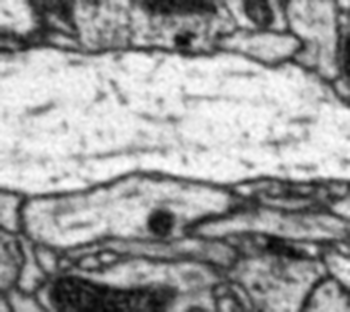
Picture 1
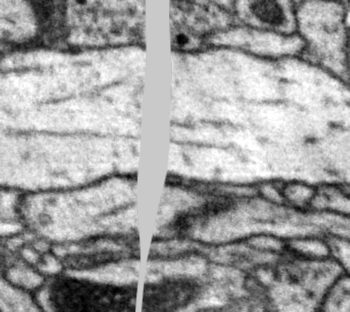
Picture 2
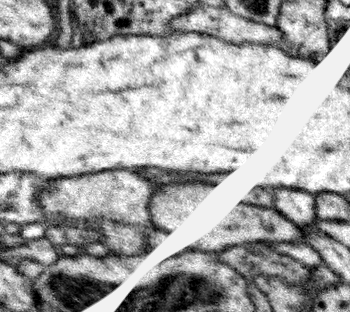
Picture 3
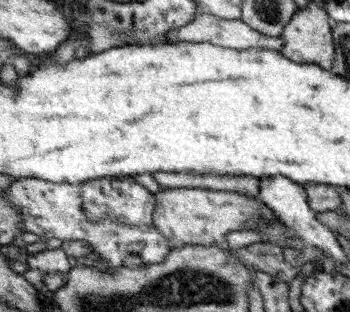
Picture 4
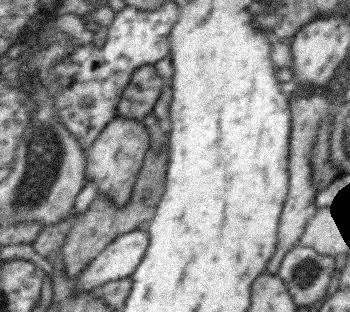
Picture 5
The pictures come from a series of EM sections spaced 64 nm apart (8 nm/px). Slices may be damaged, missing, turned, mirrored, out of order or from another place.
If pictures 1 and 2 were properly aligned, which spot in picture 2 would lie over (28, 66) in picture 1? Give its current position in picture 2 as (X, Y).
(14, 65)

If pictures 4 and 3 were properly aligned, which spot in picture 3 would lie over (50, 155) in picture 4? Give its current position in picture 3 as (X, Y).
(38, 144)

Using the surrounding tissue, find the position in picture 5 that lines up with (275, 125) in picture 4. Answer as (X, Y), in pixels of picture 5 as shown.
(191, 259)

